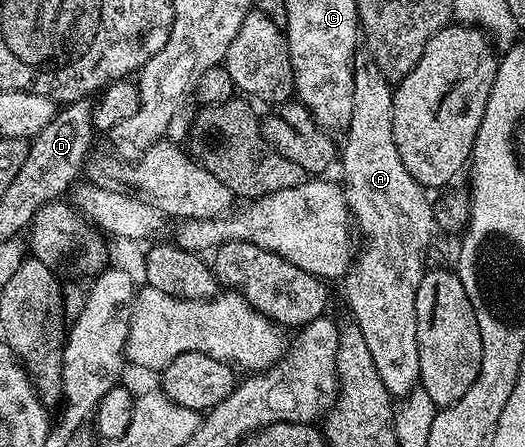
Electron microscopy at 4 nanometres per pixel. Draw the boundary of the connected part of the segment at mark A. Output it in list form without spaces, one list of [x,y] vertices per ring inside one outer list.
[[[362,54],[355,59],[354,62],[354,78],[355,78],[355,94],[352,101],[352,118],[349,127],[344,131],[346,137],[346,145],[340,148],[340,164],[342,160],[342,176],[344,181],[344,191],[346,194],[346,204],[350,207],[353,227],[356,229],[357,235],[360,237],[360,251],[355,255],[354,263],[350,265],[350,271],[344,277],[344,285],[346,284],[346,304],[350,307],[353,323],[357,324],[360,334],[364,334],[364,342],[368,342],[368,351],[372,354],[372,362],[376,362],[376,374],[380,374],[380,378],[384,382],[384,386],[390,392],[391,397],[405,398],[419,387],[420,381],[420,350],[416,342],[416,290],[418,284],[423,278],[424,267],[422,268],[422,251],[430,244],[430,239],[436,233],[436,225],[434,222],[434,204],[429,200],[427,189],[416,182],[416,178],[412,178],[412,174],[408,174],[408,170],[402,161],[402,155],[396,150],[396,138],[392,138],[392,114],[394,113],[394,88],[391,81],[384,78],[381,70],[374,65],[369,55]]]

